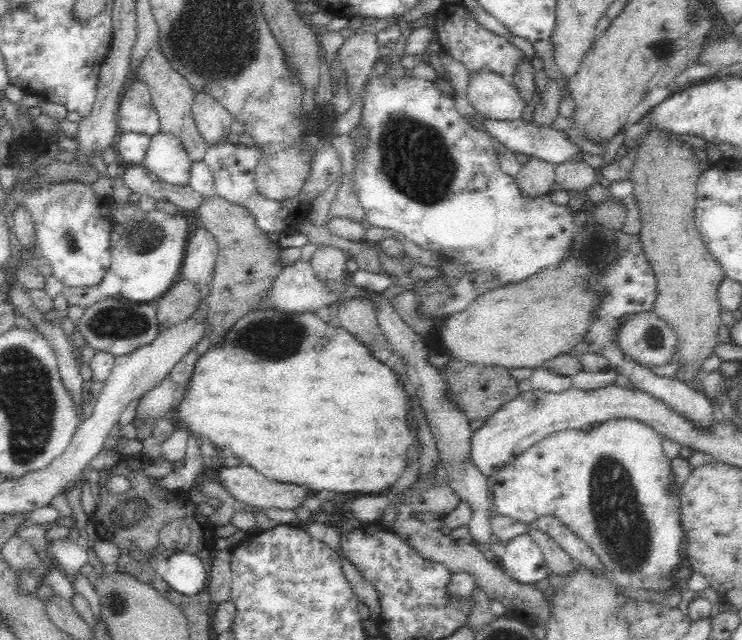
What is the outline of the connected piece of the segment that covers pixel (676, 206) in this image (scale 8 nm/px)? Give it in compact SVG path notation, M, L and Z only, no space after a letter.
M649 131L637 146L637 160L631 171L634 186L634 198L638 201L641 214L641 231L638 233L644 255L655 274L656 298L651 311L657 314L672 330L675 331L677 343L674 356L670 362L678 367L672 378L693 385L702 380L702 364L714 354L718 346L718 330L722 324L722 305L718 298L718 286L725 278L724 269L707 250L707 246L695 227L696 184L698 182L698 161L686 144L670 144L670 134L666 131Z

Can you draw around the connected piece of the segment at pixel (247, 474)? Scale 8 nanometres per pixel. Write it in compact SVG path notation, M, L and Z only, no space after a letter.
M243 463L234 467L222 466L216 480L225 486L234 500L254 509L294 509L302 505L309 494L304 486L274 482Z

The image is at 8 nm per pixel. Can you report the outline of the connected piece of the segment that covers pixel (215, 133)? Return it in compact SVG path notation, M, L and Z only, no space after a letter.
M203 91L194 94L191 113L207 147L234 139L231 131L234 122L232 115L212 95L204 94Z

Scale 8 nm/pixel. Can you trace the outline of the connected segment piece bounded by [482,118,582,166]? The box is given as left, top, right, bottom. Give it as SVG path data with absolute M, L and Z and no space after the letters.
M485 119L482 122L484 131L492 138L498 141L498 144L506 147L506 149L532 158L540 159L540 161L550 162L555 166L560 162L568 162L581 160L578 154L582 154L582 150L578 146L572 144L567 135L563 132L556 132L551 127L539 126L536 123L526 123L522 120L516 121L500 121Z

